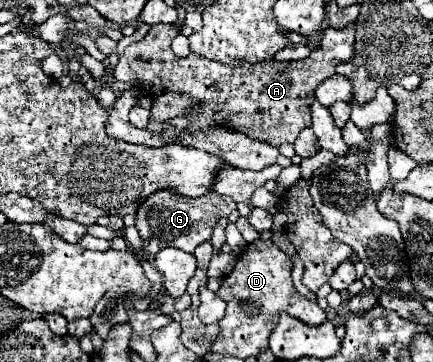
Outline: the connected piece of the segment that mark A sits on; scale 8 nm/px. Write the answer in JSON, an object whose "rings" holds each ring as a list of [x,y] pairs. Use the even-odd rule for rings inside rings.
{"rings":[[[355,22],[347,24],[343,30],[327,28],[319,46],[315,46],[311,56],[305,60],[267,60],[263,64],[239,64],[235,68],[195,54],[177,58],[171,50],[171,40],[177,34],[179,26],[151,26],[149,34],[141,42],[129,44],[125,48],[119,64],[113,70],[113,78],[117,82],[137,82],[143,96],[149,98],[157,98],[169,90],[187,92],[197,98],[201,108],[195,114],[189,114],[193,124],[185,128],[187,132],[193,132],[195,128],[225,126],[271,146],[281,146],[285,142],[293,144],[299,132],[311,126],[311,104],[315,102],[315,88],[335,74],[335,66],[339,62],[349,62],[355,58]]]}

